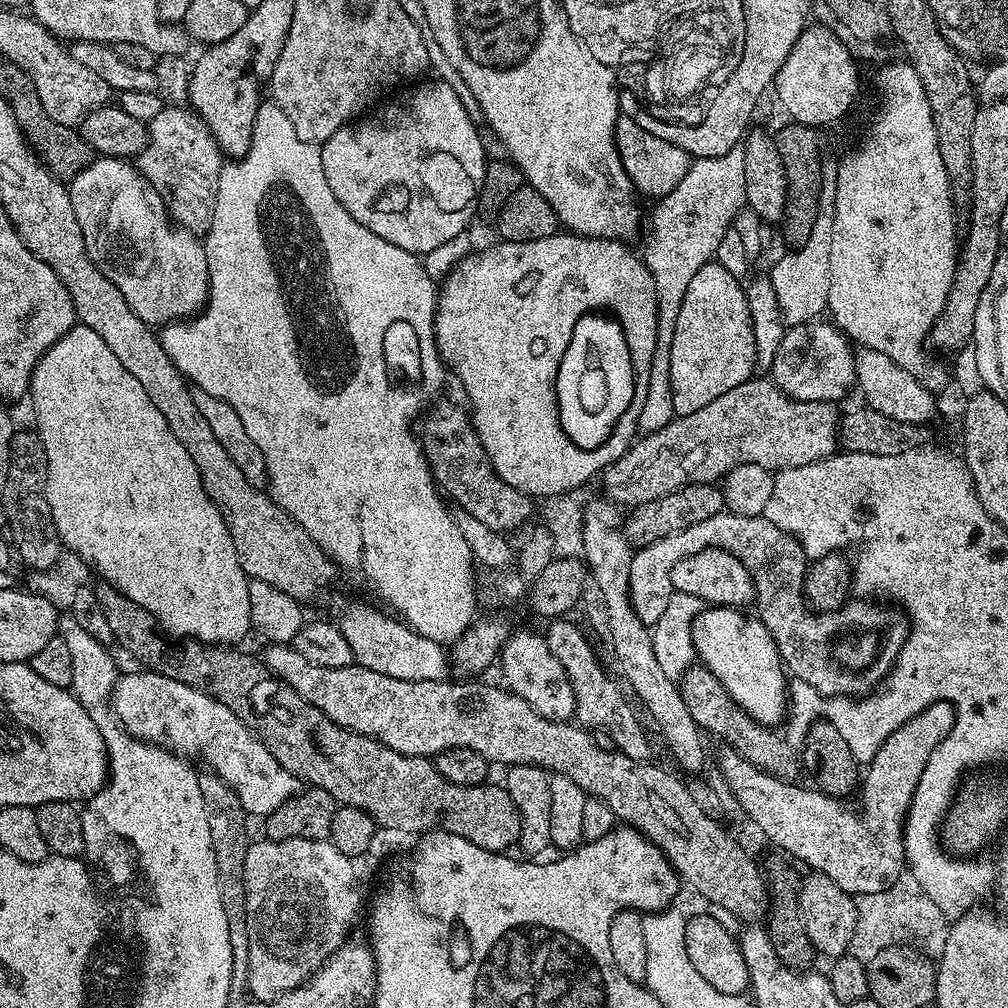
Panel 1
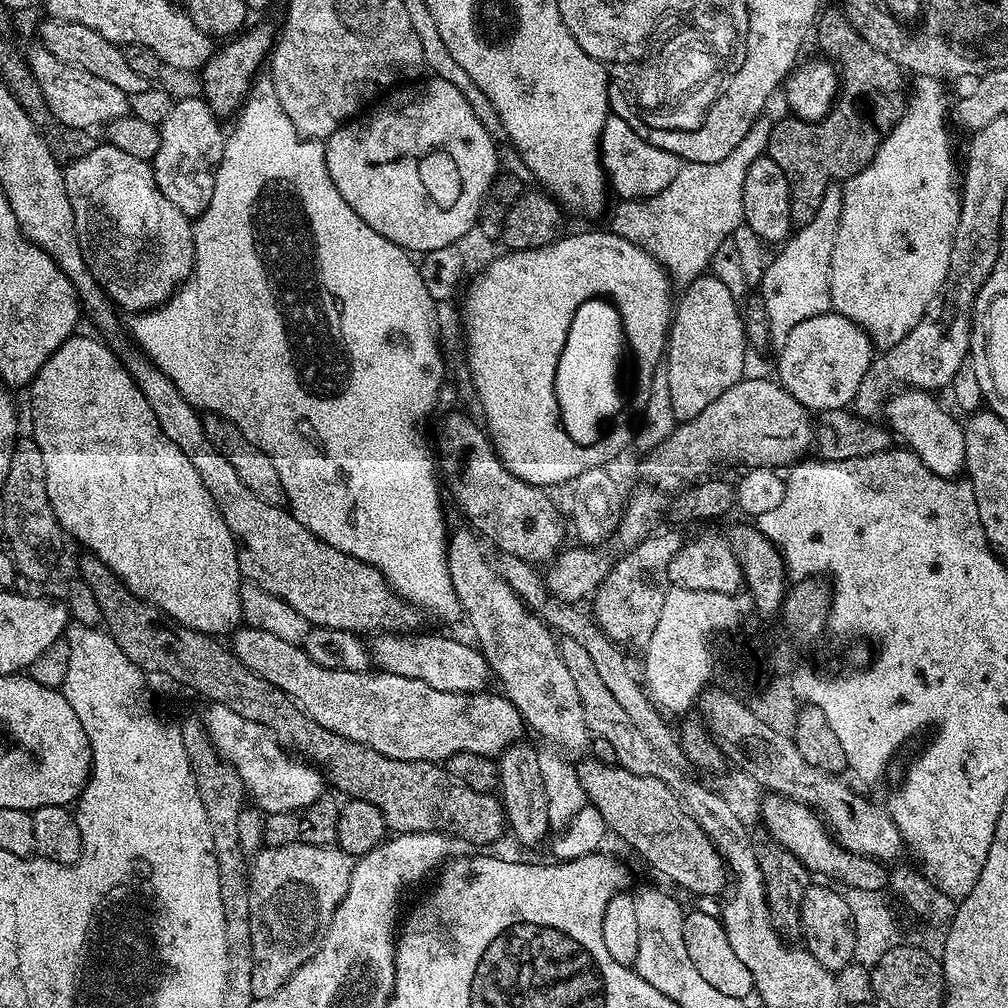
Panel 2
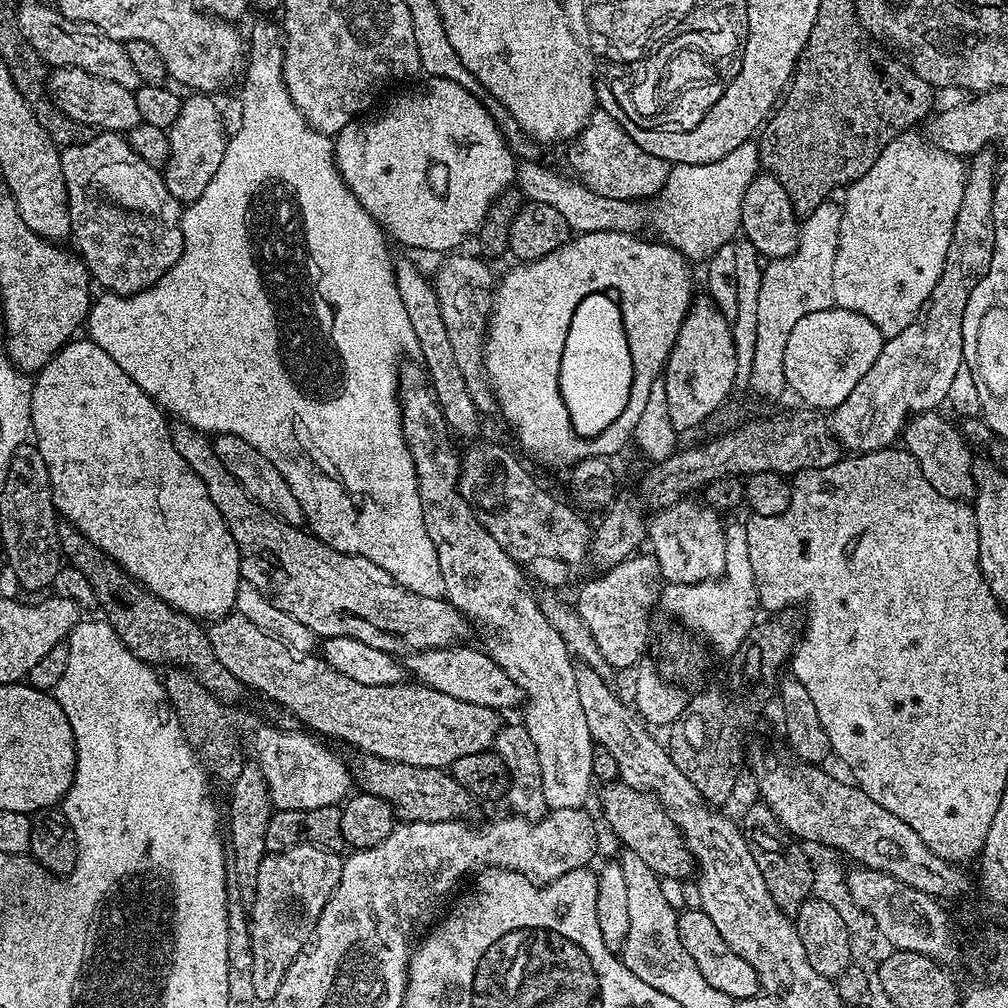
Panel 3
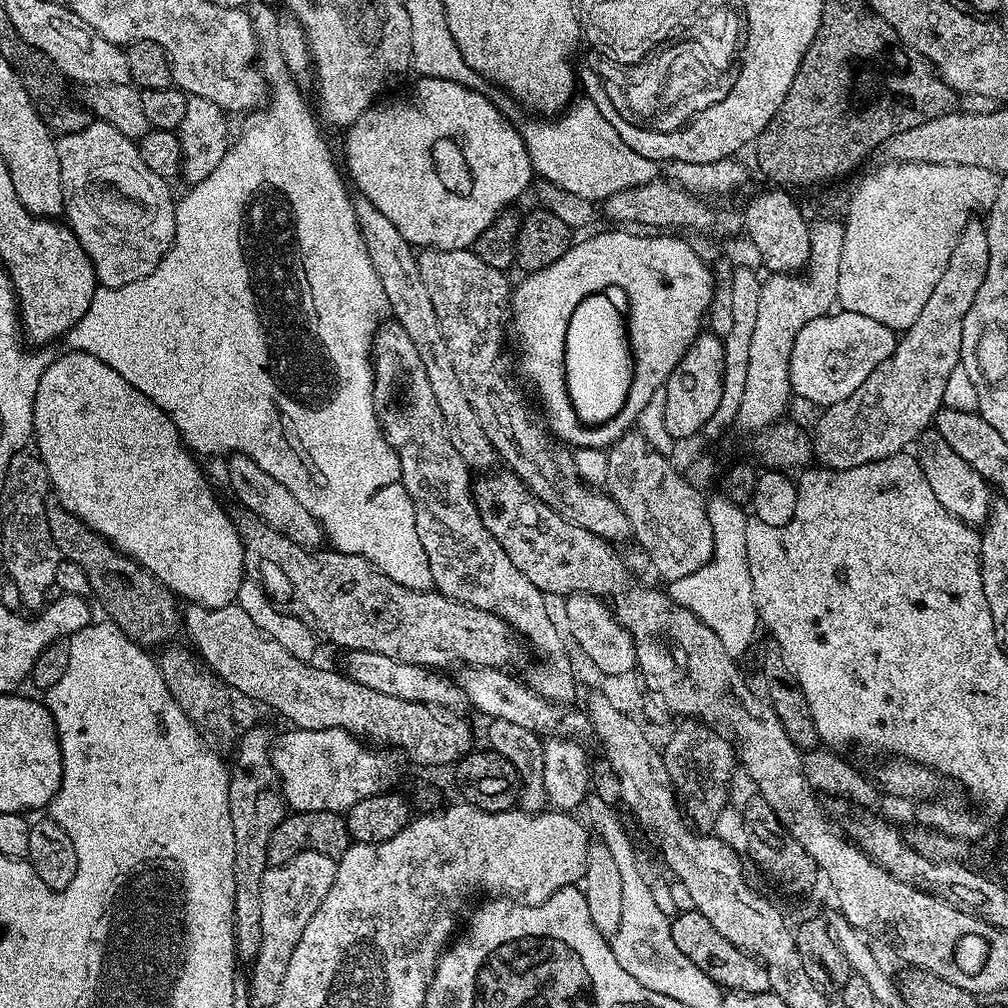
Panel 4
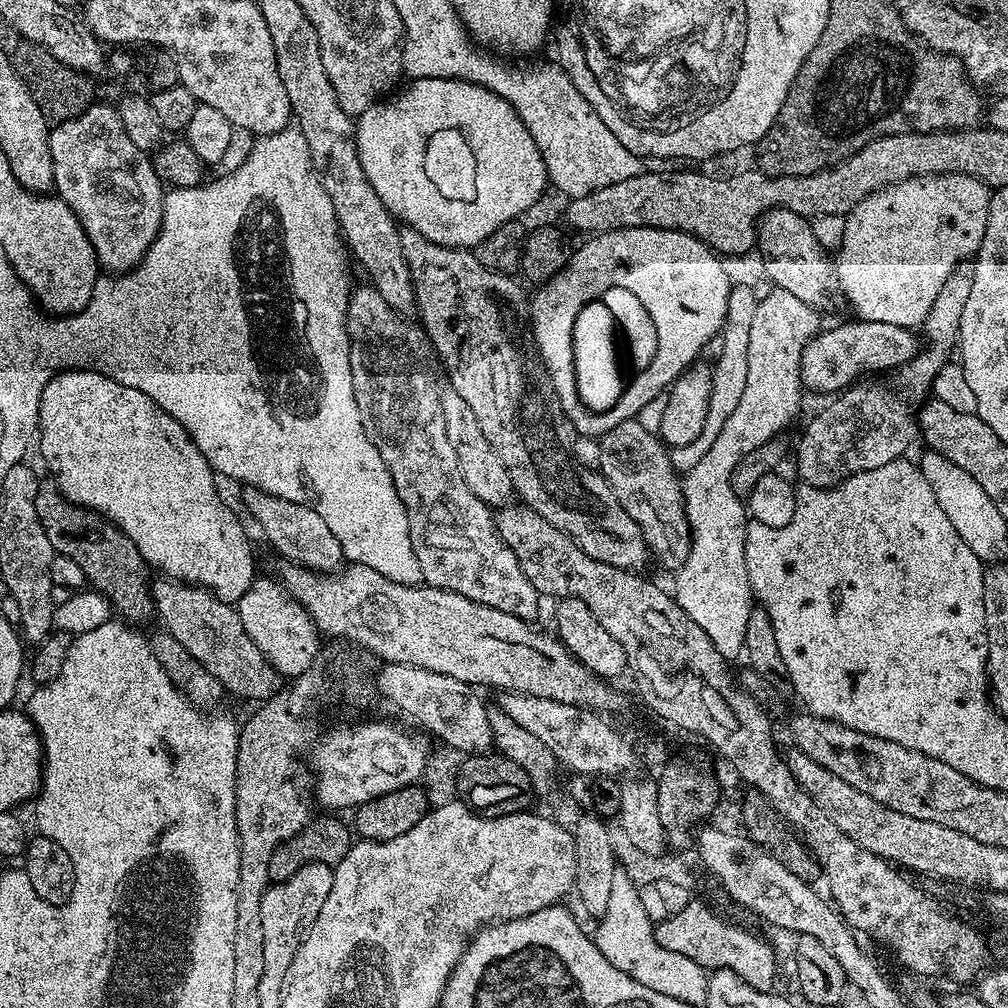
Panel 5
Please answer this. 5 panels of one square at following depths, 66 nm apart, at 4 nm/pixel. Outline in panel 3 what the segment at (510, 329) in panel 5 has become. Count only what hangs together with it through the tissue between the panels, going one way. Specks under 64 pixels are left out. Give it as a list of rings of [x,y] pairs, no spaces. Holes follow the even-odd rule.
[[[452,254],[447,257],[448,260],[440,269],[437,270],[436,276],[434,275],[434,287],[436,290],[436,297],[438,298],[438,306],[440,307],[440,313],[442,314],[442,322],[446,322],[446,334],[450,334],[450,346],[454,346],[454,358],[458,362],[458,370],[462,370],[462,378],[466,378],[466,390],[470,390],[470,398],[474,398],[477,408],[481,413],[488,414],[488,411],[497,407],[498,401],[495,396],[492,395],[492,389],[490,387],[490,381],[484,370],[484,341],[486,339],[486,333],[488,331],[488,318],[492,311],[492,294],[494,291],[494,276],[492,280],[492,272],[483,264],[485,261],[481,259],[479,255],[476,256],[456,256],[460,254]]]

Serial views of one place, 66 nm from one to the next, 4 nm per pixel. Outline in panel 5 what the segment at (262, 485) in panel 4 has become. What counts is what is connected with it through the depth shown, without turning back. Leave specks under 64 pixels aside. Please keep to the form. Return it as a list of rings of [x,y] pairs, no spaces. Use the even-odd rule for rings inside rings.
[[[245,487],[243,491],[249,514],[260,523],[265,538],[285,556],[285,561],[298,564],[301,568],[311,568],[317,574],[337,571],[345,563],[338,538],[334,538],[330,526],[326,526],[326,522],[322,522],[314,510],[286,498],[271,496],[257,488]]]

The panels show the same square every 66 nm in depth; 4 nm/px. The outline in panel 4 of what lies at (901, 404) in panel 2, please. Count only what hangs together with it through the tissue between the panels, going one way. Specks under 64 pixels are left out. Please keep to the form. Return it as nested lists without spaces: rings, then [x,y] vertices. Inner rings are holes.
[[[929,430],[918,441],[918,459],[922,466],[922,474],[926,482],[930,482],[930,490],[934,490],[934,498],[954,514],[962,523],[969,526],[980,526],[987,521],[988,512],[994,503],[990,486],[978,474],[978,470],[971,468],[963,458],[958,458],[950,446],[934,430]]]

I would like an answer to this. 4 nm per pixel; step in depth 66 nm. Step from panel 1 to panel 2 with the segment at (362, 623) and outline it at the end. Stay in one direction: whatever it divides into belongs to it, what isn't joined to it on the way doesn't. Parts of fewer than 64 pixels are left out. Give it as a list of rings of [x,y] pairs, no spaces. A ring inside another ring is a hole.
[[[381,632],[370,640],[373,665],[379,671],[398,674],[402,678],[414,678],[434,686],[434,690],[447,692],[482,692],[489,687],[488,660],[479,647],[448,636],[420,636],[421,634],[393,634]]]

